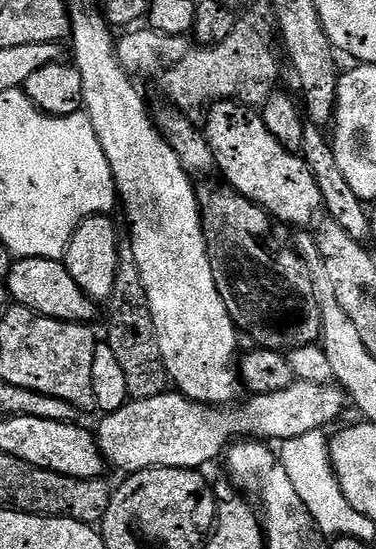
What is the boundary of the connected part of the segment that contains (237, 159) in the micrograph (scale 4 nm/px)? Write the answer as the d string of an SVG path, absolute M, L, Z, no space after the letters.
M219 100L207 114L204 134L225 182L246 199L264 208L275 220L308 226L314 214L318 210L321 212L324 206L317 179L303 156L287 151L268 131L259 112L235 100Z

